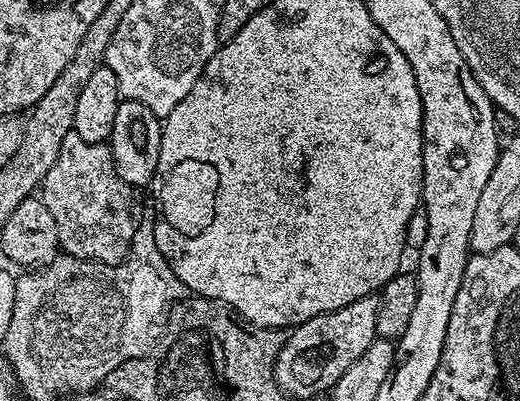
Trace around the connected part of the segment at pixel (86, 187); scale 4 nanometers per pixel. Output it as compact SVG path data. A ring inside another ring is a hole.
M73 130L64 137L56 156L56 163L43 177L40 186L42 204L56 221L58 246L77 259L91 259L93 263L120 263L130 254L138 232L138 199L130 187L116 173L114 158L106 143L89 143Z

